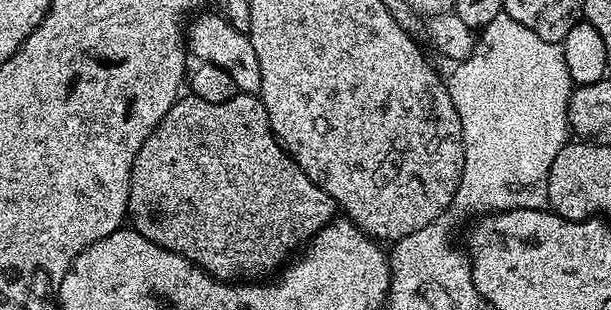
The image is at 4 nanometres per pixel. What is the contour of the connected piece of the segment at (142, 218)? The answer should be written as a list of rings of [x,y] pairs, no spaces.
[[[186,94],[179,98],[164,114],[164,118],[154,128],[154,133],[140,146],[134,163],[130,166],[130,193],[126,207],[129,223],[135,232],[144,238],[156,242],[161,248],[180,254],[185,260],[197,264],[204,272],[209,272],[216,280],[234,282],[239,278],[262,278],[265,272],[281,269],[287,263],[289,252],[297,253],[303,246],[309,245],[324,225],[329,224],[336,216],[334,199],[325,192],[300,166],[289,152],[282,147],[277,136],[270,131],[270,119],[261,99],[254,94],[239,94],[228,102],[204,102],[200,97]]]

